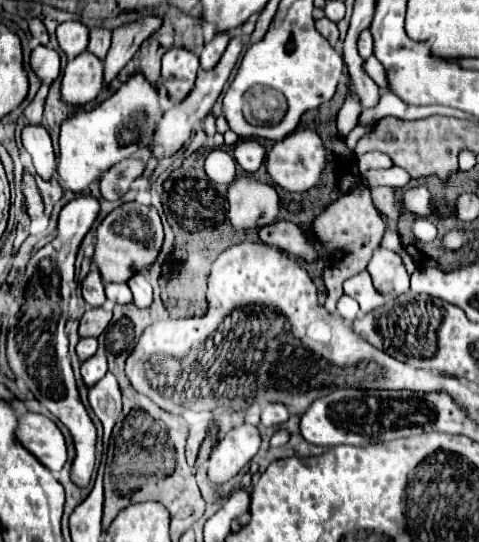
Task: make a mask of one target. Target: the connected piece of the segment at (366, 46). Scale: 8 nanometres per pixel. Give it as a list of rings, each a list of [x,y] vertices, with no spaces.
[[[363,29],[359,39],[357,39],[357,51],[363,59],[371,57],[371,53],[373,53],[373,39],[371,39],[371,33],[367,29]]]

